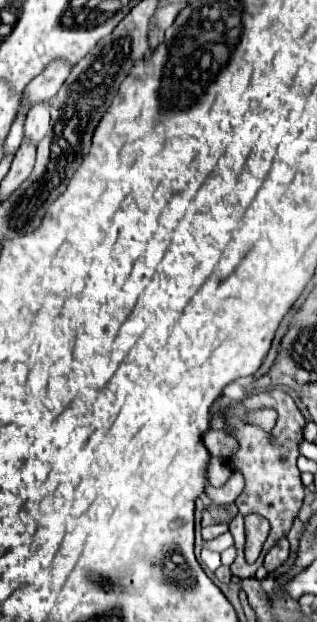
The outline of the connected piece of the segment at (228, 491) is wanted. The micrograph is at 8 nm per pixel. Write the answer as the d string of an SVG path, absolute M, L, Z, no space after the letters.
M233 471L231 479L223 487L211 487L211 485L207 485L207 491L205 493L217 505L227 505L227 503L233 503L239 497L241 491L243 491L243 475L237 473L237 471Z

